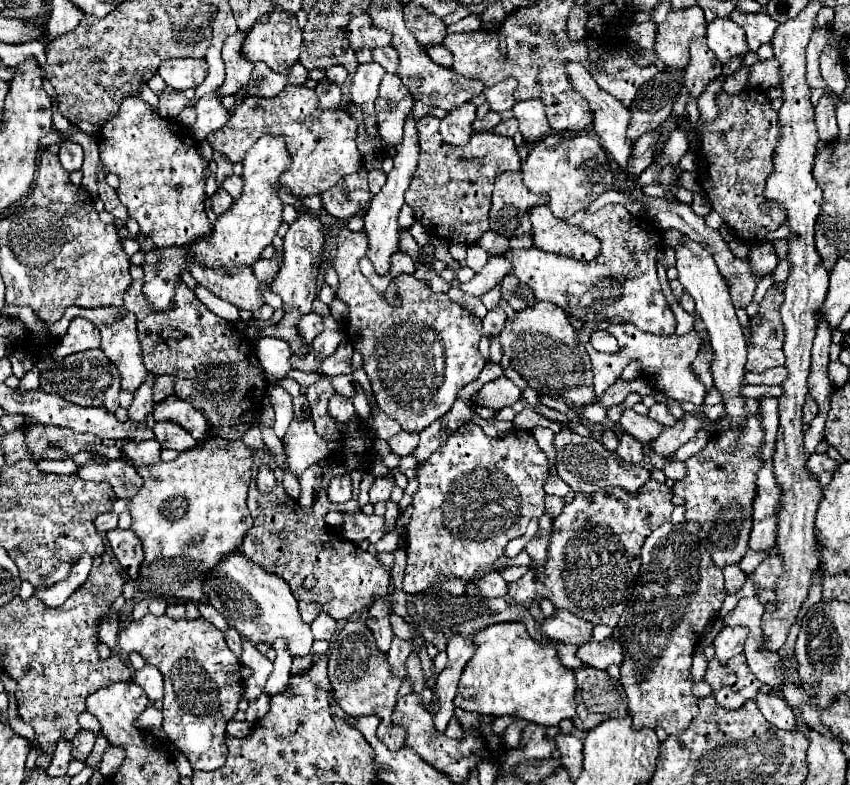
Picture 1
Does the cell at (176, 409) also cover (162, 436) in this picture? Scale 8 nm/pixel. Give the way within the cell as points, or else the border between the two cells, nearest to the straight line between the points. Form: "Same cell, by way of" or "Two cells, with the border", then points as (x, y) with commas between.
Two cells, with the border (156, 422), (174, 422), (174, 424), (178, 424), (178, 426), (185, 428), (196, 440), (199, 441)

